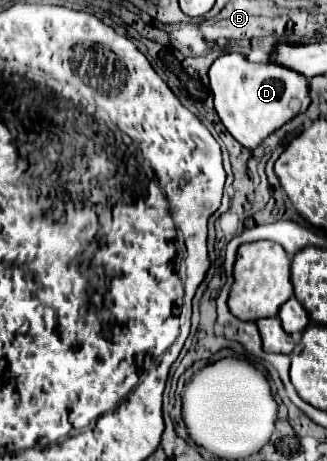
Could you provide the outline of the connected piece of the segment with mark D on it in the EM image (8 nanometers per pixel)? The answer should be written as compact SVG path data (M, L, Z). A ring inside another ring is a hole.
M241 53L217 57L209 69L209 79L221 123L247 149L255 149L265 137L303 113L311 103L309 85L303 75L275 63L249 63Z

